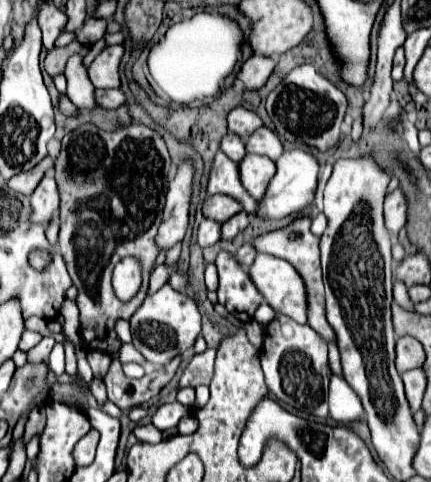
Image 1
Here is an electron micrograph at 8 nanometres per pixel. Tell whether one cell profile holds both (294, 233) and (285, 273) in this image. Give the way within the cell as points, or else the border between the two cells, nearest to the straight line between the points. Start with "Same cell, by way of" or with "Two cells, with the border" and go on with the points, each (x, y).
Two cells, with the border (257, 253), (270, 254), (274, 257), (285, 259), (296, 269), (297, 274), (300, 274), (305, 285), (307, 324)

